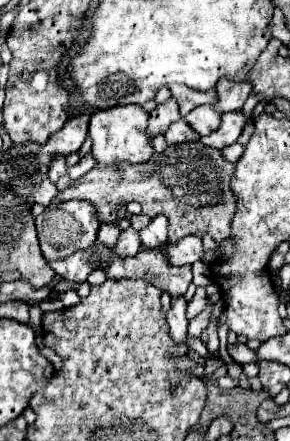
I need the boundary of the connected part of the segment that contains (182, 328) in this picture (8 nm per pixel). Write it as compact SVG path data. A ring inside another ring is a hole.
M184 295L172 297L172 307L166 313L166 321L170 325L170 335L174 337L174 341L186 341L188 319L186 319L184 313L186 313L186 299L184 299Z

